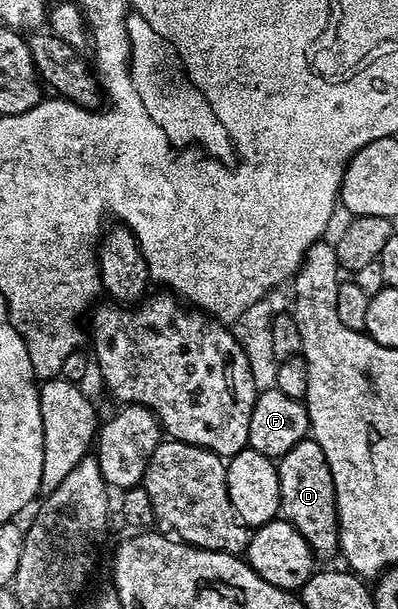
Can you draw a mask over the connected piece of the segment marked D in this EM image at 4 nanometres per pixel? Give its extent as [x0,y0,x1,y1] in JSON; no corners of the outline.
[278,436,339,559]

